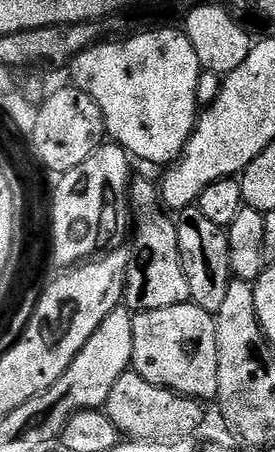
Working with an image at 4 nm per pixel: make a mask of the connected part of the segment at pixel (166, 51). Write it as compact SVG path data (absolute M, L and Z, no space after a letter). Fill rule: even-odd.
M151 28L148 32L139 32L136 36L127 36L124 40L109 40L104 39L102 42L98 42L92 45L90 48L85 49L80 53L69 65L69 71L73 79L74 87L82 88L83 91L90 94L91 97L96 100L101 106L103 111L103 117L107 123L107 136L112 141L118 142L127 149L128 152L139 156L143 160L148 160L151 164L163 164L162 166L170 166L179 157L183 155L185 146L189 142L189 138L195 132L195 121L201 111L201 105L197 94L197 82L199 81L199 73L201 71L201 65L197 58L197 50L193 46L193 42L187 37L186 31L180 30L179 32L175 28Z

